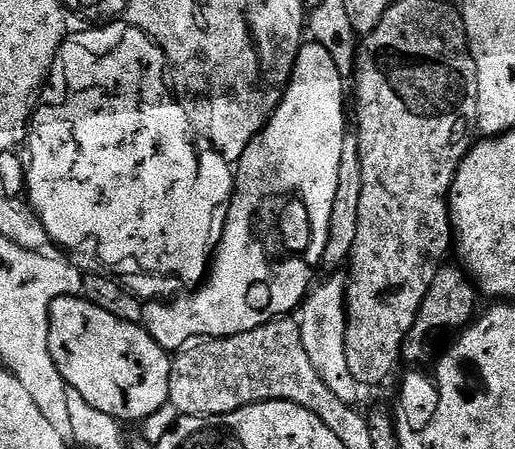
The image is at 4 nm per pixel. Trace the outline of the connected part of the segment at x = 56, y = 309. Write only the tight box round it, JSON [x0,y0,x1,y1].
[48,299,169,422]

